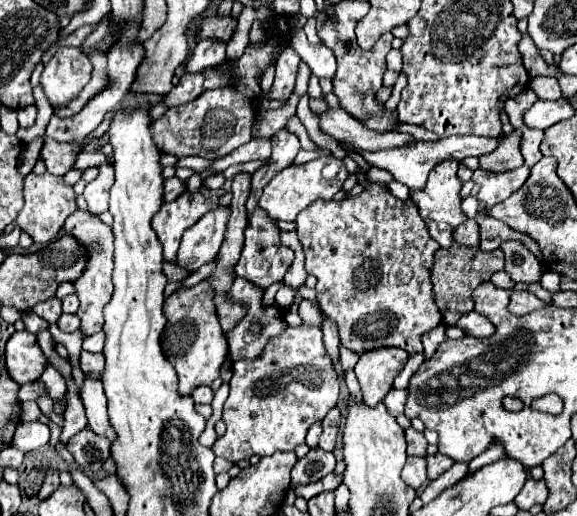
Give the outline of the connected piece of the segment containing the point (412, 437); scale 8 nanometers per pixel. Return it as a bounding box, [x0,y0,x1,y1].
[405,427,427,457]

